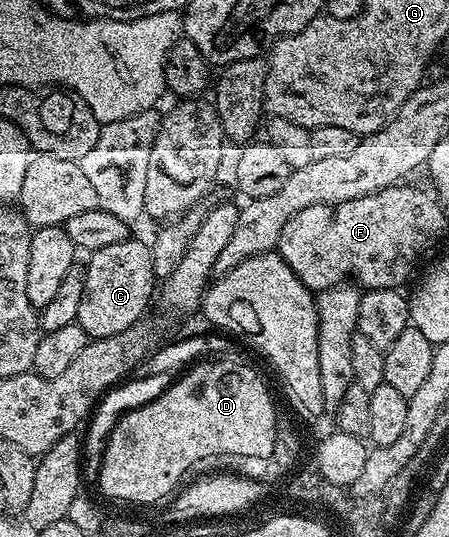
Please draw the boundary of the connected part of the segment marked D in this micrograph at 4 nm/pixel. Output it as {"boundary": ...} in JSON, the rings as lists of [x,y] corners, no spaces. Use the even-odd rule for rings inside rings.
{"boundary":[[[206,358],[187,367],[158,398],[120,417],[107,440],[96,481],[97,487],[102,487],[104,497],[111,501],[115,496],[152,500],[162,496],[162,493],[174,492],[183,483],[181,475],[187,465],[207,453],[239,452],[262,456],[263,453],[271,452],[273,429],[278,425],[274,416],[276,400],[270,397],[270,392],[256,369],[226,359],[228,358]]]}

